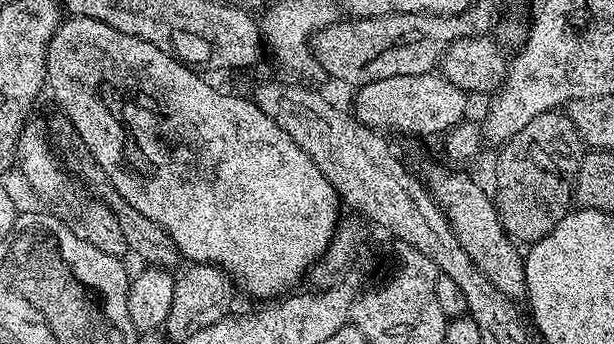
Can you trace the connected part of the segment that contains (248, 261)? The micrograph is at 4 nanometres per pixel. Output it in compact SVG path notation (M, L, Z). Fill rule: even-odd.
M70 16L70 17L67 17L67 18L66 18L66 19L65 19L65 21L63 21L63 23L62 23L62 25L61 25L61 26L59 26L59 28L58 28L58 30L57 30L57 31L56 31L56 33L55 33L55 34L54 34L54 35L53 35L53 36L52 36L52 40L51 40L51 41L50 41L50 43L49 43L49 44L48 44L48 60L47 60L47 61L46 61L46 80L47 80L47 83L48 83L48 90L51 90L51 92L52 92L52 93L54 93L54 98L55 98L55 100L56 100L56 101L58 101L58 106L59 106L59 108L60 108L60 109L62 109L62 110L59 110L59 111L61 111L61 113L62 113L62 114L63 114L63 115L64 115L64 117L65 117L65 118L67 118L67 119L68 119L68 121L69 121L69 122L70 122L70 123L71 123L71 124L73 124L73 126L74 126L74 127L75 127L75 128L76 128L76 132L77 132L77 133L78 133L78 135L80 135L80 137L81 137L81 138L82 138L82 144L83 144L83 146L87 146L87 148L88 148L88 149L89 149L89 150L90 150L90 154L91 154L91 155L92 155L92 156L93 156L93 157L94 157L94 158L95 158L95 160L96 160L96 161L98 161L98 163L99 163L99 164L100 164L100 168L104 168L104 172L108 172L108 176L109 176L109 177L110 177L110 179L111 179L111 180L112 180L112 184L113 184L113 185L114 185L114 187L115 187L115 188L116 188L116 192L120 192L120 196L124 196L124 200L128 200L128 204L132 204L132 208L136 208L136 210L137 210L137 211L139 211L139 212L142 212L142 213L143 213L143 214L144 214L144 216L148 216L148 218L149 218L149 219L150 219L150 220L154 220L154 221L155 221L155 222L156 222L156 224L158 224L158 225L159 225L159 226L160 226L160 228L164 228L164 231L165 231L165 232L167 232L167 234L168 234L168 236L170 236L170 237L171 237L171 238L172 238L172 242L173 242L173 244L176 244L176 248L177 248L177 249L178 249L178 250L179 250L179 252L180 252L180 254L181 254L181 257L182 257L182 258L183 258L183 259L185 259L185 261L186 261L186 262L187 262L187 263L190 263L190 264L195 264L195 263L200 263L200 262L207 262L207 263L208 263L208 264L209 264L209 265L210 265L210 266L216 266L216 267L218 267L218 269L219 269L219 270L221 270L221 271L222 271L222 273L223 273L223 274L225 274L225 275L227 275L227 276L229 276L229 277L230 277L230 278L231 278L231 279L232 279L232 281L233 281L233 283L234 283L234 285L235 285L235 287L237 287L237 289L238 289L238 290L239 290L239 291L241 291L241 293L242 293L242 290L243 290L243 292L244 292L244 293L246 293L246 294L251 294L251 296L252 296L252 297L254 297L254 298L274 298L274 297L275 297L275 298L274 298L274 299L277 299L277 298L278 298L278 297L279 297L279 296L282 296L282 295L285 295L285 294L286 294L286 293L287 293L287 292L290 292L290 291L286 291L286 292L285 292L285 290L290 290L290 289L292 289L292 288L293 288L293 286L294 286L294 285L296 285L296 284L297 284L297 282L298 282L298 281L300 281L300 280L301 280L301 278L302 278L302 277L304 277L304 276L305 276L305 274L306 274L306 277L307 277L307 275L309 275L309 274L310 274L310 273L311 273L311 271L313 271L313 268L314 268L314 265L316 265L316 264L317 264L317 262L320 262L320 261L322 261L322 257L324 257L324 256L325 256L325 250L326 250L326 249L327 249L327 248L328 248L328 246L329 246L329 244L330 244L330 242L331 242L331 240L332 240L332 239L333 239L333 236L334 236L334 234L335 234L335 232L336 232L336 231L337 231L337 228L338 228L338 224L339 224L339 221L340 221L340 214L338 214L338 210L339 210L339 211L340 211L340 199L339 199L339 197L338 197L338 193L337 193L337 192L336 192L336 191L335 191L335 190L334 190L334 189L333 189L333 188L332 188L332 184L328 184L328 180L327 180L327 179L326 179L326 177L325 177L325 176L324 176L324 172L320 172L320 168L316 168L316 164L312 164L312 156L308 156L308 152L304 152L304 148L300 148L300 144L296 144L296 140L292 140L292 136L288 136L288 132L284 132L284 128L280 128L280 127L279 127L279 126L277 126L277 125L276 125L276 124L275 124L275 122L273 122L273 121L272 121L272 119L271 119L271 118L269 118L269 117L268 117L268 115L267 115L267 114L266 114L266 113L264 113L264 111L262 111L262 109L261 109L261 108L259 108L259 106L257 106L257 104L255 104L255 102L253 102L253 100L251 100L251 99L250 99L250 98L249 98L249 97L246 97L246 98L237 98L237 96L236 96L236 95L234 95L234 94L225 94L225 92L224 92L224 91L222 91L222 90L213 90L213 88L212 88L212 87L210 87L210 86L209 86L209 84L208 84L208 83L206 83L206 82L205 82L205 80L204 80L204 79L202 79L202 78L205 78L205 77L203 77L203 75L202 75L202 74L201 74L201 73L198 73L198 72L195 72L195 71L193 71L193 70L191 70L191 69L190 69L190 67L189 67L189 66L186 66L186 65L185 65L185 64L183 64L183 63L182 63L182 62L180 62L180 61L178 61L178 59L177 59L177 58L175 58L175 57L174 57L174 55L173 55L173 54L165 54L165 53L164 53L164 52L160 52L160 48L156 48L156 44L148 44L148 43L147 43L147 42L145 42L145 41L144 41L144 40L140 40L140 39L139 39L139 38L137 38L137 37L136 37L136 36L128 36L128 35L127 35L127 34L125 34L125 33L124 33L124 32L116 32L116 28L108 28L108 24L104 24L104 23L103 23L103 22L101 22L101 21L100 21L100 20L92 20L92 19L91 19L91 18L80 18L80 17L77 17L77 16Z

